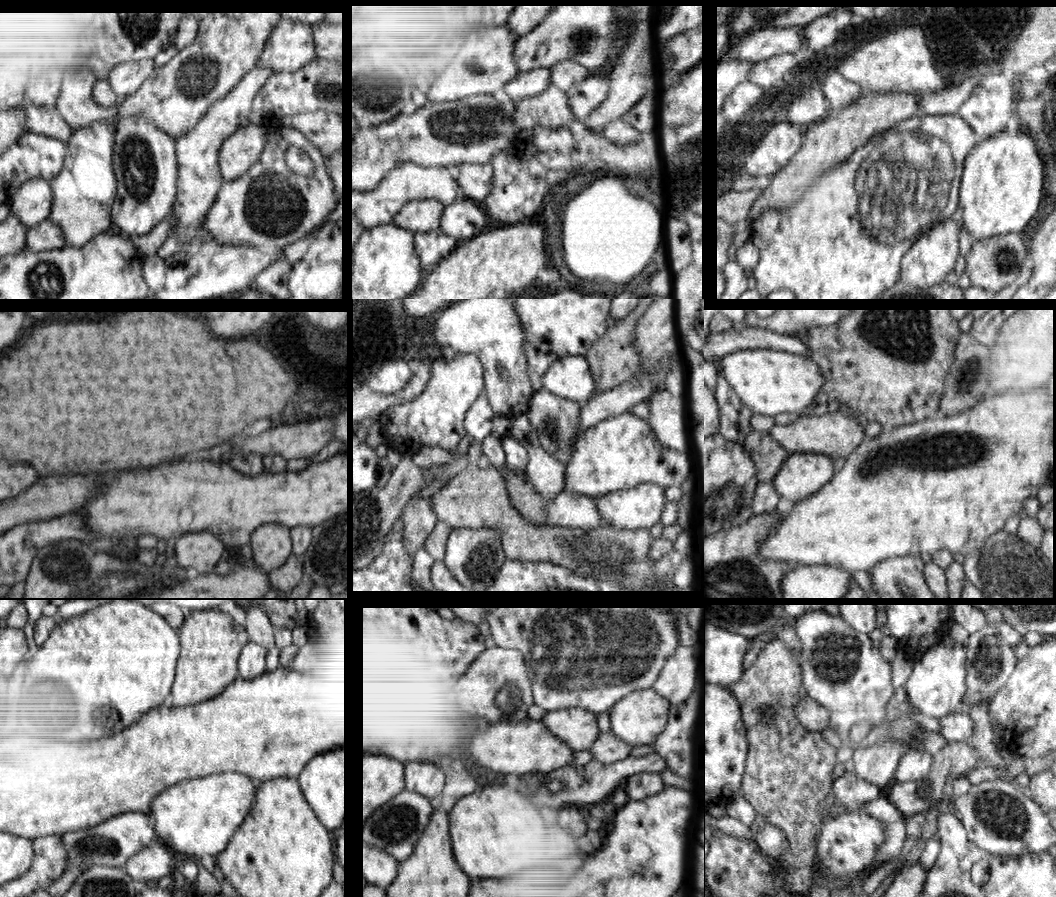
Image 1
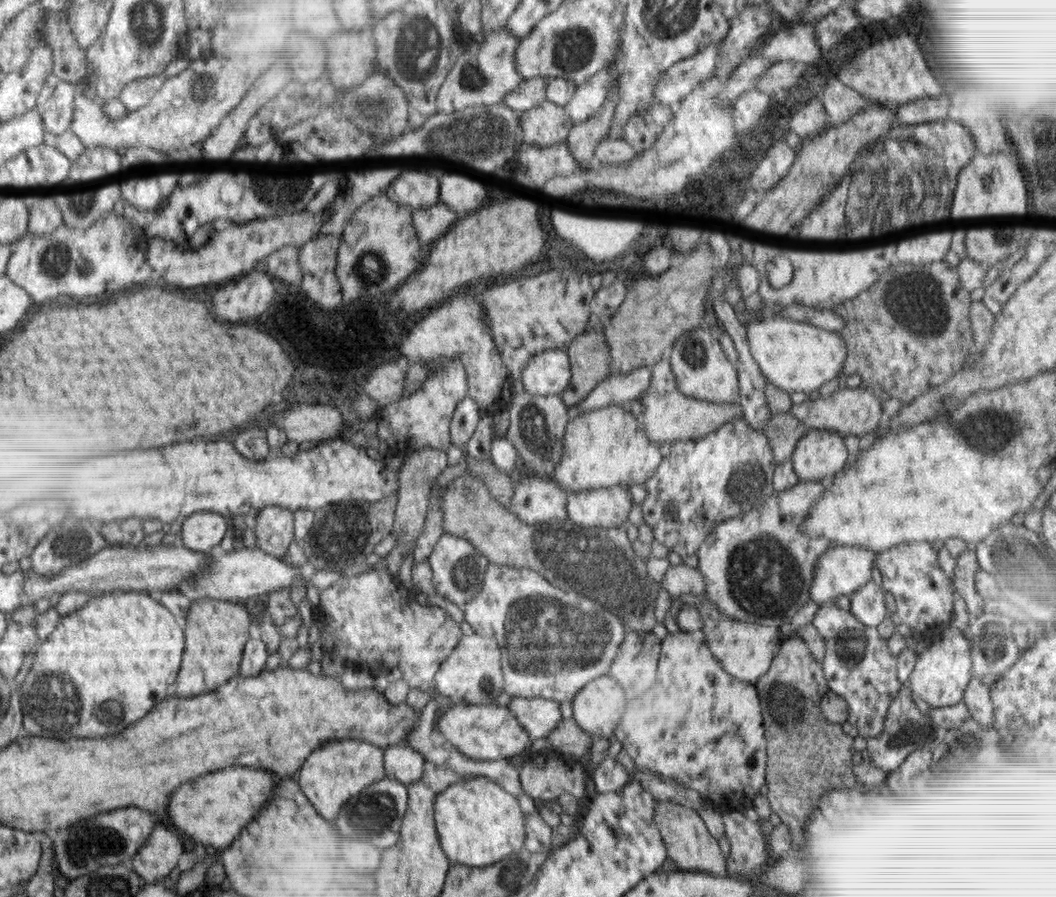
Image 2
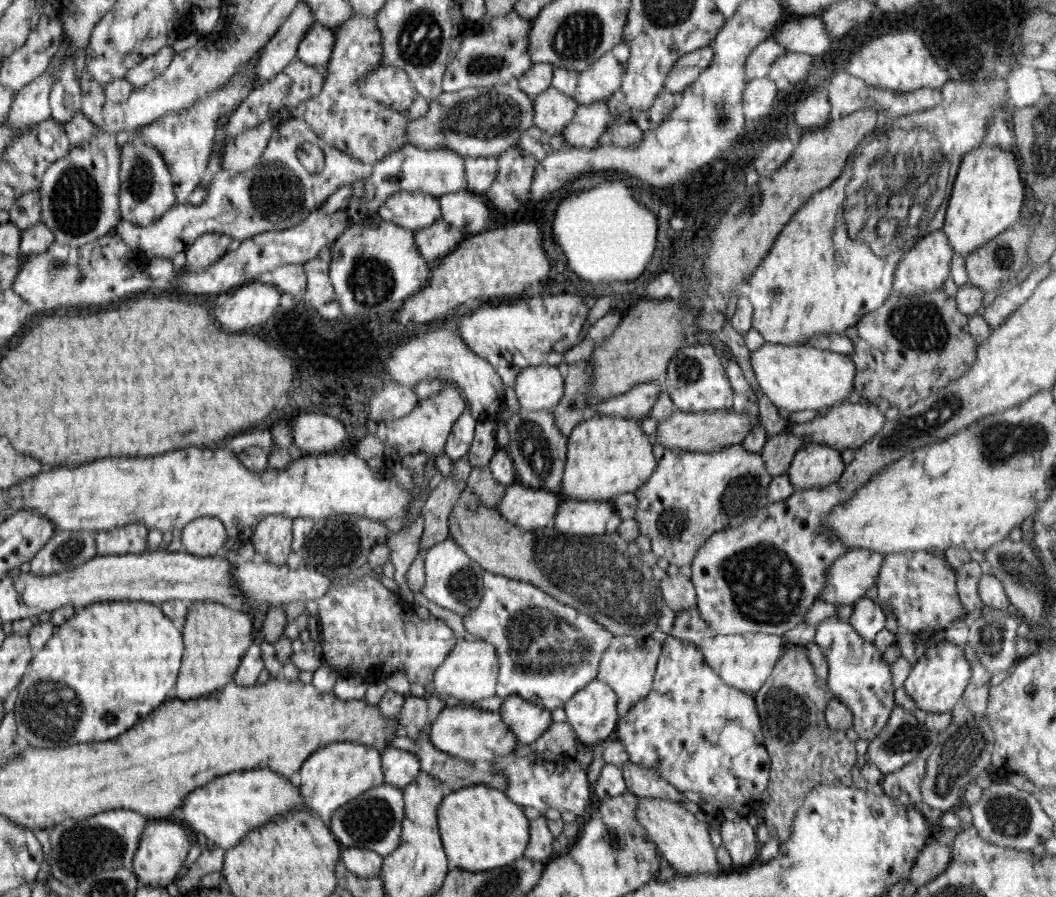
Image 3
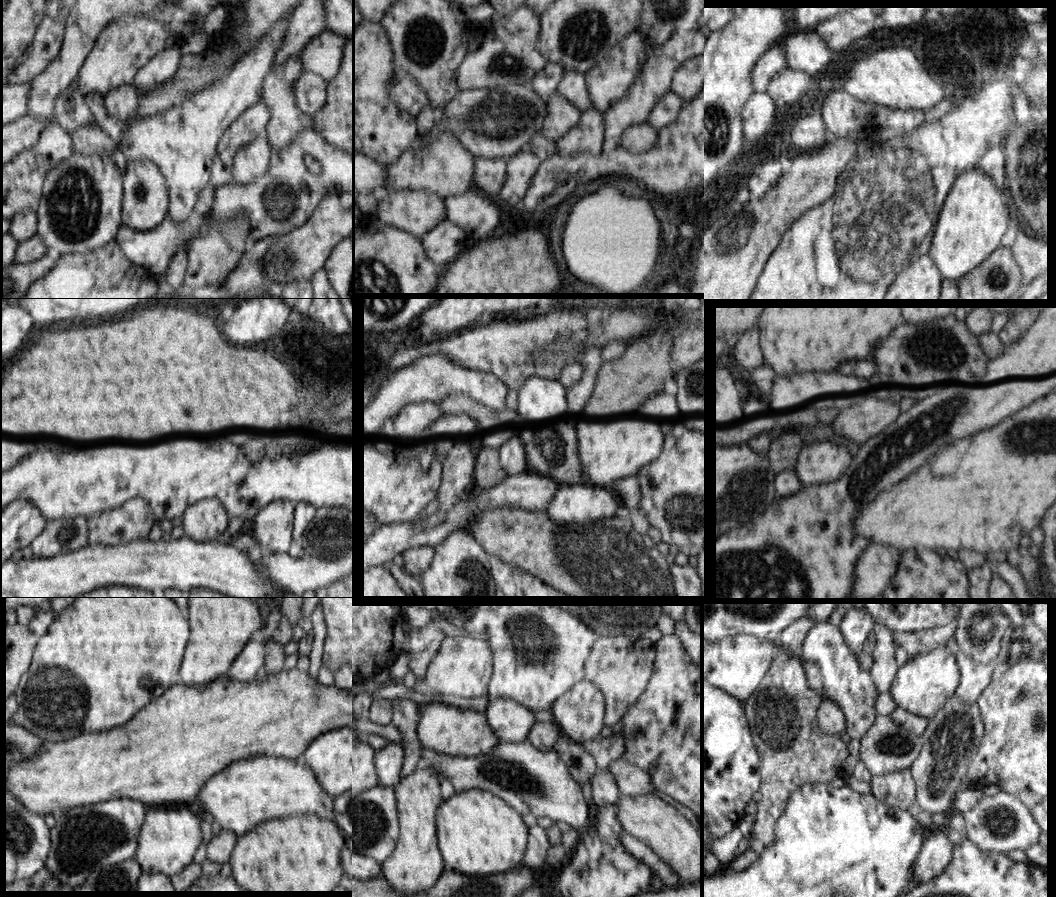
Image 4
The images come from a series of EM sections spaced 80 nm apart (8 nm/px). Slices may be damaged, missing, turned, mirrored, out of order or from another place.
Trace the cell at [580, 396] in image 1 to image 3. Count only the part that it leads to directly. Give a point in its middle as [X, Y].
[541, 388]

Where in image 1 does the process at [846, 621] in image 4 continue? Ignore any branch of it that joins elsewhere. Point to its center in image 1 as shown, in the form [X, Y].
[857, 610]

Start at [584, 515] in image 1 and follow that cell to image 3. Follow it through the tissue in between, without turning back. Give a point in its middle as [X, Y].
[531, 509]

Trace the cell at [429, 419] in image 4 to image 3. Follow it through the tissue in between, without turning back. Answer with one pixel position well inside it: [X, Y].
[394, 399]

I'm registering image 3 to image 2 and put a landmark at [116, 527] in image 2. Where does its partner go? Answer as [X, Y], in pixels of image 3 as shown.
[115, 535]

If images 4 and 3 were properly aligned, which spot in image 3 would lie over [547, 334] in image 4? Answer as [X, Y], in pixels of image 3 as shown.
[535, 322]

